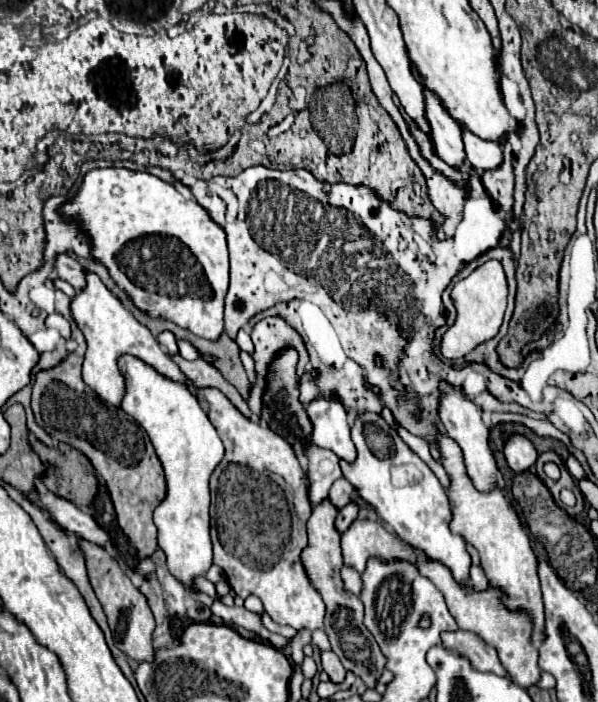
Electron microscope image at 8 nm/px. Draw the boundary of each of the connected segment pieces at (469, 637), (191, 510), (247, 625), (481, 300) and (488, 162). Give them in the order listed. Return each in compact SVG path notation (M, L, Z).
M467 630L443 632L441 640L443 646L447 646L447 650L455 650L455 654L463 654L463 658L467 658L471 666L475 666L475 670L507 676L507 670L499 662L497 652L489 644L485 644L477 634Z
M121 356L119 370L127 384L123 410L129 416L133 416L149 434L155 446L155 452L163 464L165 478L167 478L167 496L161 502L161 506L157 506L155 510L155 526L159 532L157 542L159 542L159 548L167 556L165 566L167 570L171 570L171 574L175 574L175 578L179 578L179 582L183 582L189 590L197 592L193 580L199 576L205 576L213 564L213 548L211 548L211 536L209 536L209 476L223 458L223 442L217 430L213 428L213 424L209 422L205 410L197 402L197 398L183 384L157 374L151 366L147 366L135 356Z
M219 600L213 602L211 610L213 610L215 616L219 616L219 618L221 618L225 624L229 624L229 626L231 626L231 622L233 622L233 624L239 626L239 628L245 628L245 630L249 630L249 632L259 634L263 640L271 642L275 648L289 648L289 640L283 638L283 636L279 636L279 634L269 632L269 630L263 626L261 616L255 614L255 612L249 612L249 610L239 608L239 606L231 606L231 608L229 608L229 606L221 604Z
M489 260L477 270L473 270L467 278L459 280L451 292L453 304L457 308L457 318L453 326L449 326L447 332L441 336L441 356L445 360L457 360L467 356L479 344L491 340L499 332L499 326L503 322L503 314L507 308L507 294L509 284L499 260Z
M465 128L461 132L463 132L463 144L465 144L467 160L471 162L473 168L485 172L485 170L495 170L503 164L503 150L499 144L485 142Z

